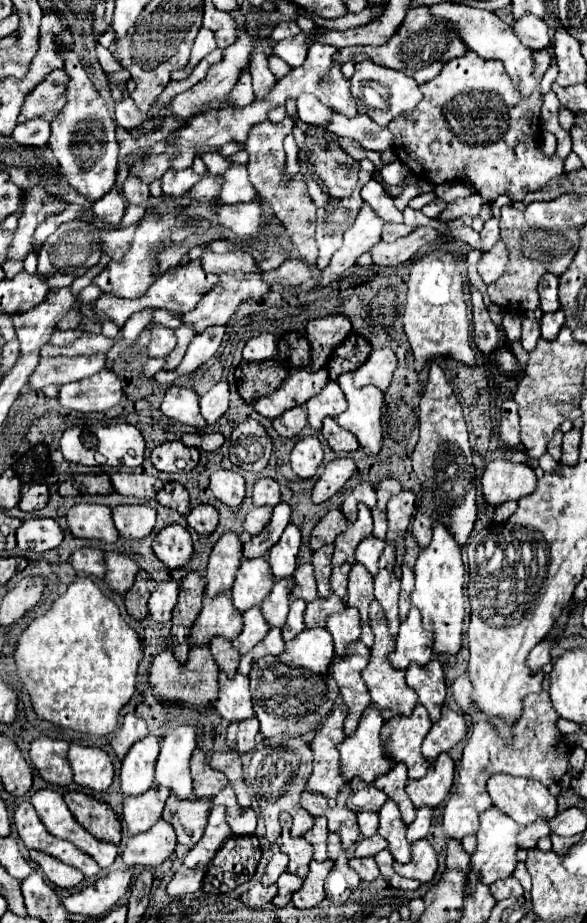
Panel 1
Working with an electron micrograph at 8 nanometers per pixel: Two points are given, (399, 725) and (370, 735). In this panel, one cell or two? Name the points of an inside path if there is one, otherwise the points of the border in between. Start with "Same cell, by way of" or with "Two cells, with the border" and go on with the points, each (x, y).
Two cells, with the border (385, 721), (385, 724), (382, 726), (381, 729), (380, 738), (384, 750), (388, 755), (388, 758), (392, 759), (394, 762)

